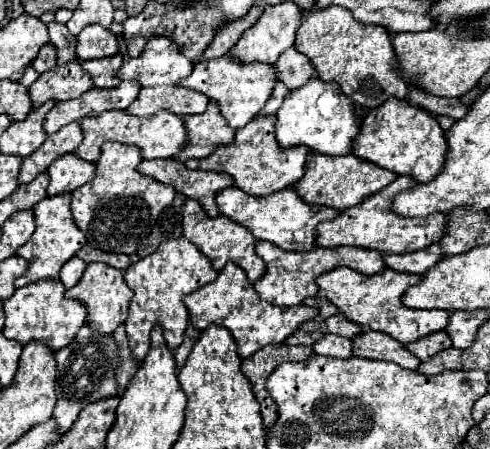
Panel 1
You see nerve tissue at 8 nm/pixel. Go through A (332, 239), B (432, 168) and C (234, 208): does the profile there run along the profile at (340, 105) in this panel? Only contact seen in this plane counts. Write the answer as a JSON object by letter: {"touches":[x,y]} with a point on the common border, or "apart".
{"A":"apart","B":{"touches":[355,136]},"C":"apart"}

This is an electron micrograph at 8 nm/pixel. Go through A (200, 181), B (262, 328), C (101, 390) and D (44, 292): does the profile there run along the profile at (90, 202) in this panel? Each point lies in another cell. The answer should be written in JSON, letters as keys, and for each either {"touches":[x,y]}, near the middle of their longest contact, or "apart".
{"A":{"touches":[153,178]},"B":"apart","C":"apart","D":"apart"}

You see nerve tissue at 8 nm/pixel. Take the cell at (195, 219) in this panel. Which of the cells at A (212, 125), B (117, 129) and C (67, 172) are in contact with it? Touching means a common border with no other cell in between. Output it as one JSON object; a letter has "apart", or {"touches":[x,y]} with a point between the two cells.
{"A":"apart","B":"apart","C":"apart"}

